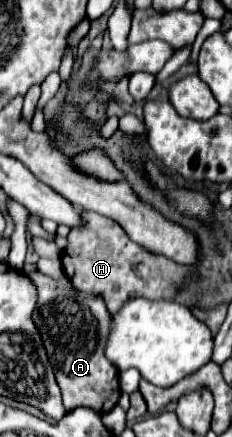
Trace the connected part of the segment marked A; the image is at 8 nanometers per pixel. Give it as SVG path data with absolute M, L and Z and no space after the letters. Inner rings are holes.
M31 272L29 278L39 288L39 302L35 310L35 324L41 330L47 356L55 370L57 384L63 394L65 410L77 406L93 408L97 414L107 414L119 400L119 370L107 362L103 346L107 346L107 334L111 330L111 312L99 294L87 294L75 290L69 278L53 280L41 272Z

